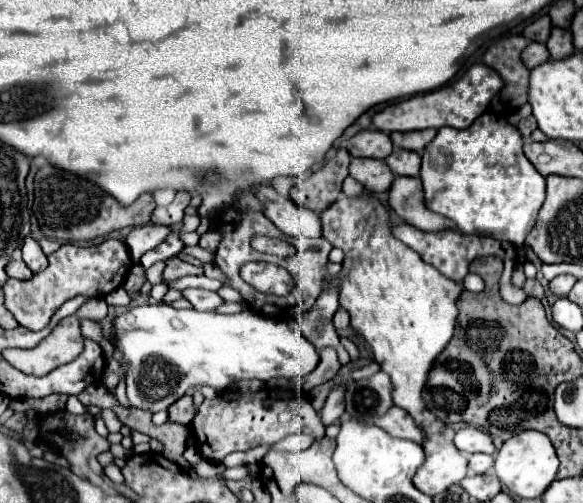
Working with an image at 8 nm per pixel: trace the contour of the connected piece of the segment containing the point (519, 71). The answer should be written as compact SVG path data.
M523 35L505 37L499 47L491 45L483 55L483 63L491 69L499 71L503 79L503 89L493 99L491 109L503 117L515 113L519 107L527 103L527 83L529 83L529 69L521 63L521 51L529 41Z

